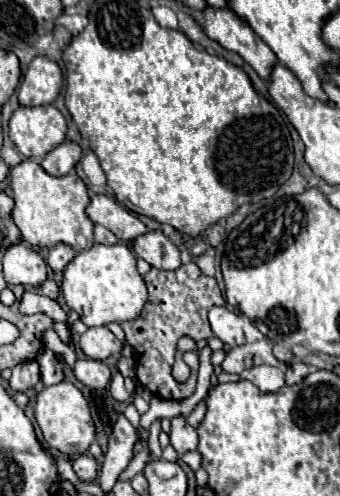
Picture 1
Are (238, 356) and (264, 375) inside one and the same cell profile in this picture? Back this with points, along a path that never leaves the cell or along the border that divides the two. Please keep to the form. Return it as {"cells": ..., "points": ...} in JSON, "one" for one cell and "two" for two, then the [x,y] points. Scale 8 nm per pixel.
{"cells":"two","points":[[239,374],[242,373],[242,371],[245,371],[247,368],[252,368],[253,366],[260,366],[265,364],[271,366],[284,366]]}

